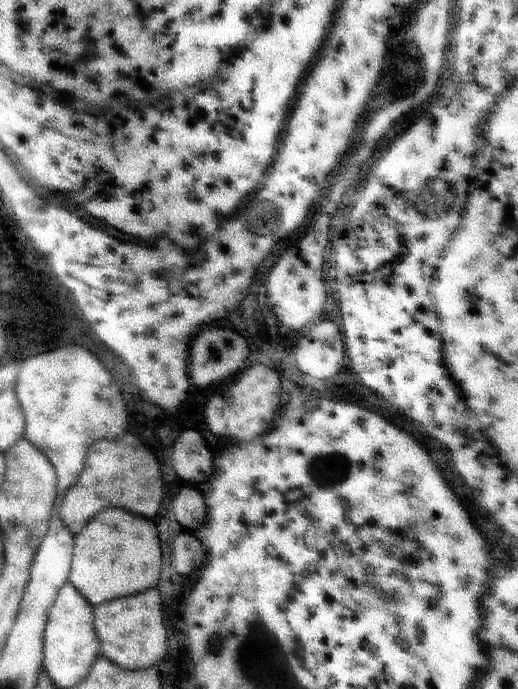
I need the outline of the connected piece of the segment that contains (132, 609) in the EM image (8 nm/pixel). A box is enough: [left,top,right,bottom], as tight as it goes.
[93,587,168,671]

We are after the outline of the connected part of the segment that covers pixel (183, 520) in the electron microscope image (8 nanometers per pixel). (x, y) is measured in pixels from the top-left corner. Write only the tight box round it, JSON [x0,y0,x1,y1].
[174,484,206,532]

